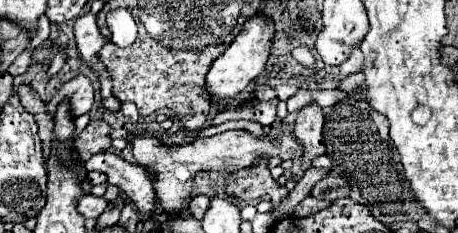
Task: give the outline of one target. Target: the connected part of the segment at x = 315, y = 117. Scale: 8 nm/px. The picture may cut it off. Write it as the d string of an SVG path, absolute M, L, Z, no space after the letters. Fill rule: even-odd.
M310 102L300 108L296 122L294 122L294 136L304 146L304 158L302 158L304 170L310 166L312 158L326 152L324 138L322 138L322 126L324 126L324 114L316 102Z

